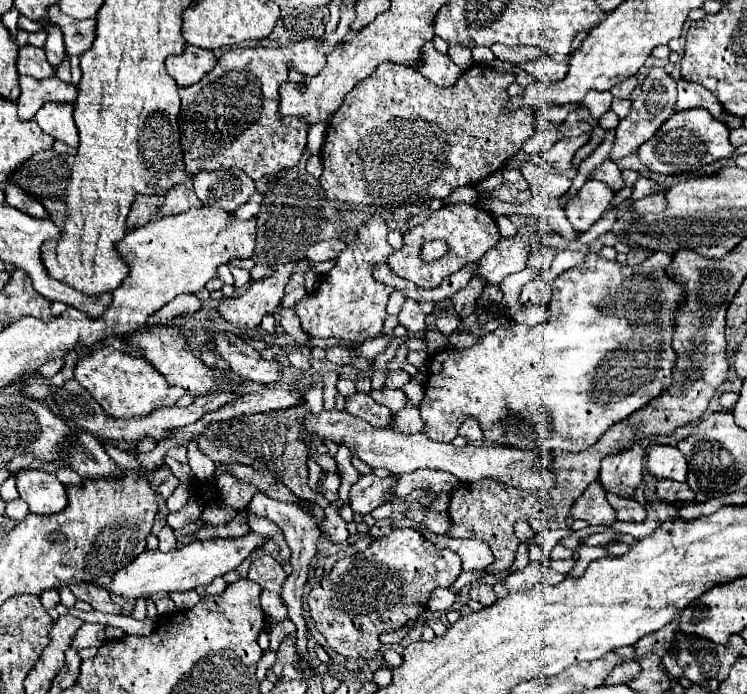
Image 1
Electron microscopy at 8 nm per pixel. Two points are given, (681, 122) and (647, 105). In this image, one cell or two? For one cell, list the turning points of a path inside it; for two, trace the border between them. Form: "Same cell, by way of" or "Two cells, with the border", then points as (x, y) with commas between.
Two cells, with the border (638, 153), (638, 149), (645, 142), (647, 142), (647, 140), (650, 140), (655, 135), (655, 132), (658, 131), (658, 129), (674, 113)

